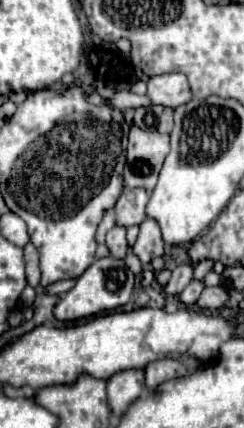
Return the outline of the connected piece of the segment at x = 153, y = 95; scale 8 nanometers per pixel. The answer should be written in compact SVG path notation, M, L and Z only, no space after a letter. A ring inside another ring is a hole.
M162 74L152 76L148 80L148 98L152 104L176 108L180 104L186 104L192 98L188 80L184 74Z

